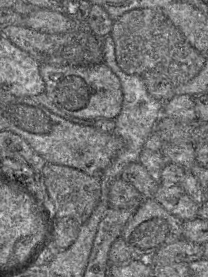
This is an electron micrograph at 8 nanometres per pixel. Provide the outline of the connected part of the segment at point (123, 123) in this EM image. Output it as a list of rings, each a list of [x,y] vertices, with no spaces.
[[[111,35],[103,38],[104,64],[119,78],[123,94],[123,103],[120,114],[116,117],[114,134],[123,141],[123,147],[101,175],[121,174],[130,163],[137,162],[144,149],[144,144],[153,133],[157,120],[163,114],[164,104],[154,99],[147,91],[140,75],[128,75],[121,70],[115,58],[115,45]]]

